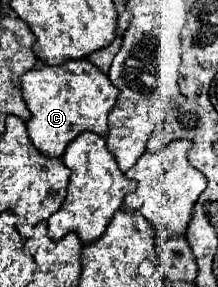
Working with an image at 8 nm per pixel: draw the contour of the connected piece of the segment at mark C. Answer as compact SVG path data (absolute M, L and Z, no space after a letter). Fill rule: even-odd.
M86 58L68 60L60 66L38 64L30 72L22 74L20 90L32 114L26 122L30 140L42 154L58 158L80 132L94 130L100 136L108 134L106 118L120 94L120 90L114 84L110 84L108 76Z

